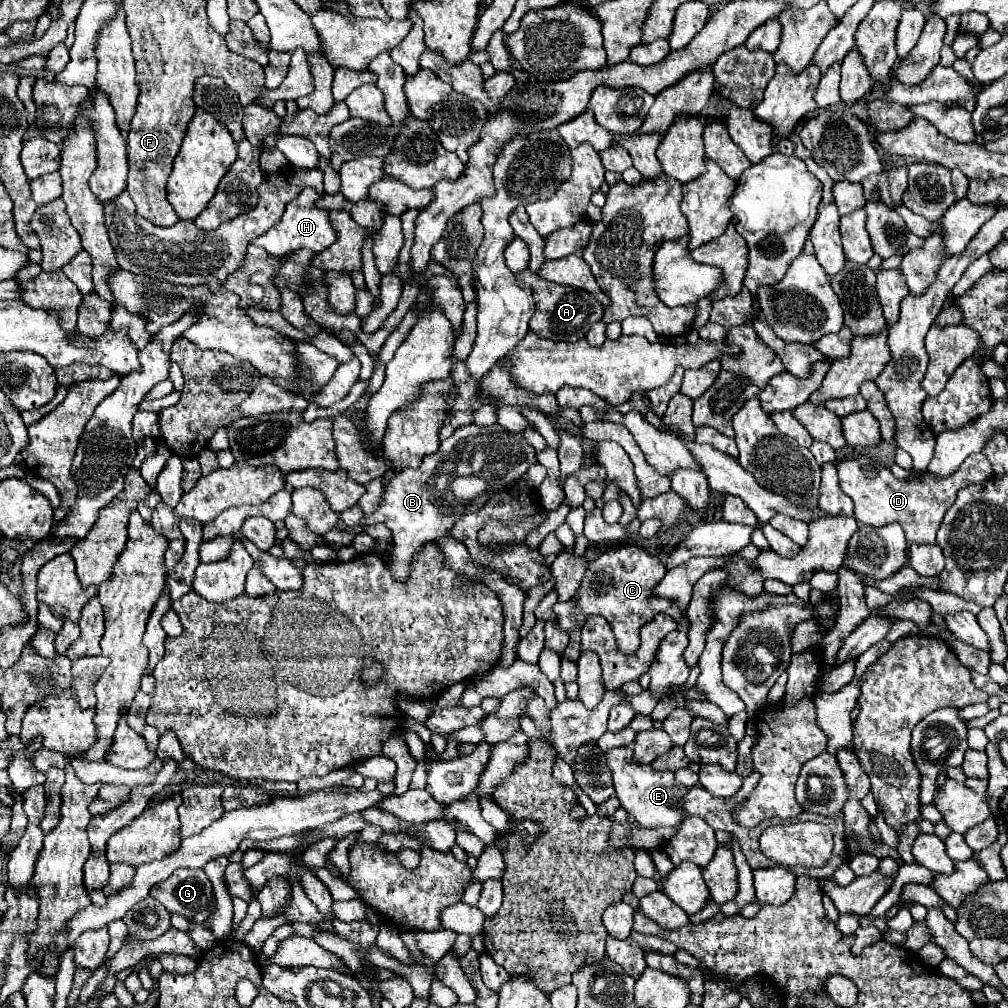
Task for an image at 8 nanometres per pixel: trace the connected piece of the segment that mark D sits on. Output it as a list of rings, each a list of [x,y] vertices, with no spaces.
[[[983,454],[969,456],[955,474],[941,480],[929,474],[921,476],[921,480],[897,480],[891,474],[891,470],[883,466],[873,466],[873,462],[867,460],[867,456],[839,462],[837,470],[841,490],[855,502],[857,522],[863,522],[867,526],[885,526],[891,522],[899,522],[905,530],[909,544],[935,544],[941,520],[945,512],[953,506],[957,492],[973,482],[977,484],[981,480],[987,480],[993,474],[989,460]]]

